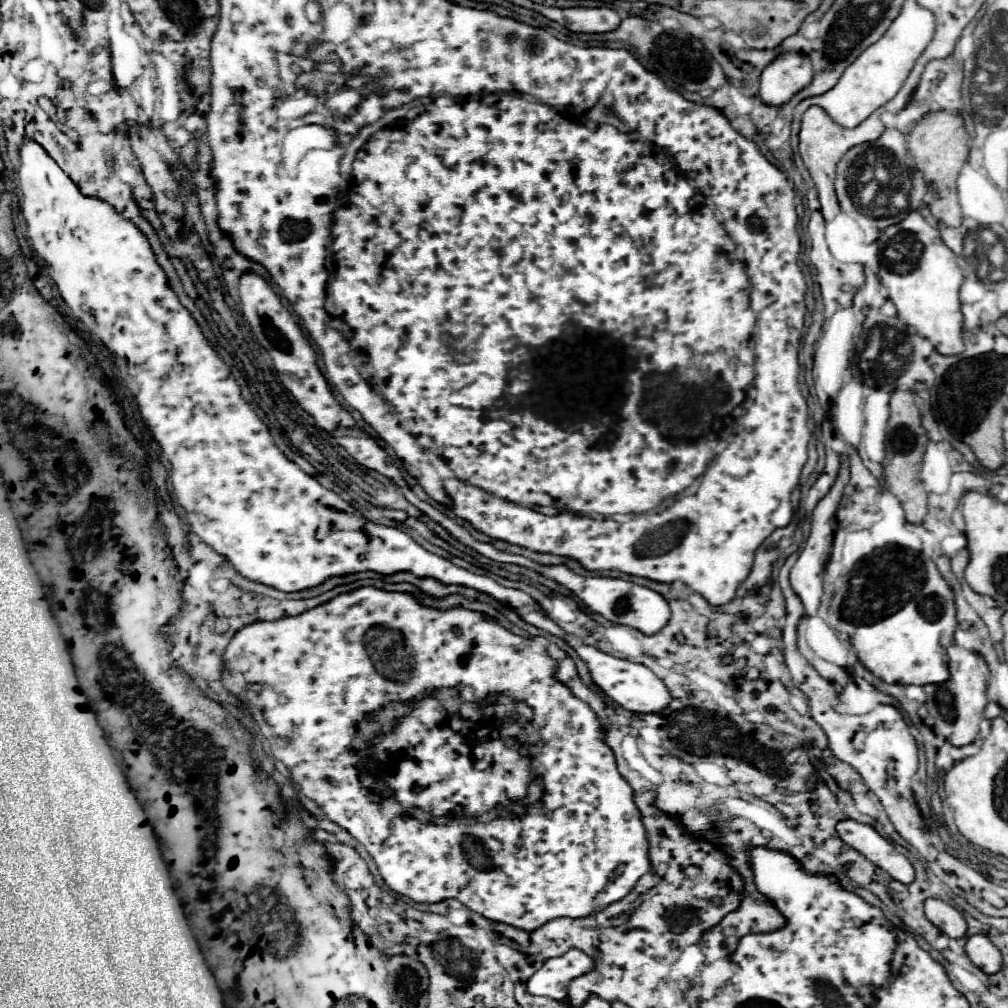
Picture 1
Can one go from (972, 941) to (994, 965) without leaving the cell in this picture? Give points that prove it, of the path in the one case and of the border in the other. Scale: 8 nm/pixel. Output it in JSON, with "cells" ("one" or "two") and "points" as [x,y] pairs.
{"cells":"one","points":[[980,954]]}

